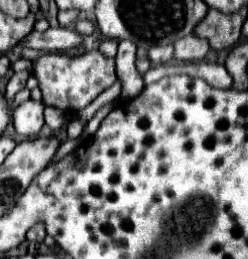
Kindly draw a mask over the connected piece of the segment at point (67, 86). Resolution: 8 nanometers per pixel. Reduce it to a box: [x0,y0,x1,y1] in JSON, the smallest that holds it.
[34,50,116,112]

